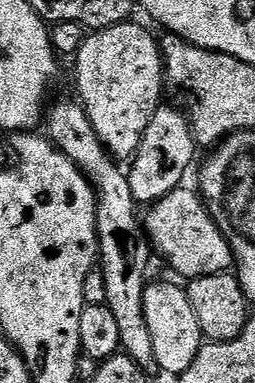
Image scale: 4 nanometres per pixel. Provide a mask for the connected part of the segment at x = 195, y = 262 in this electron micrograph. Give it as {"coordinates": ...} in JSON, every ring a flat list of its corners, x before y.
{"coordinates":[[188,186,177,188,167,197,154,203,150,211,151,217,148,220,146,217,145,220,145,232,149,237,149,243,158,255,160,252,171,263,171,268,177,275,184,276,184,281,199,280,203,276,221,276,230,273,236,267,234,250,224,238,223,231,215,224,206,202,196,189,194,192]]}

